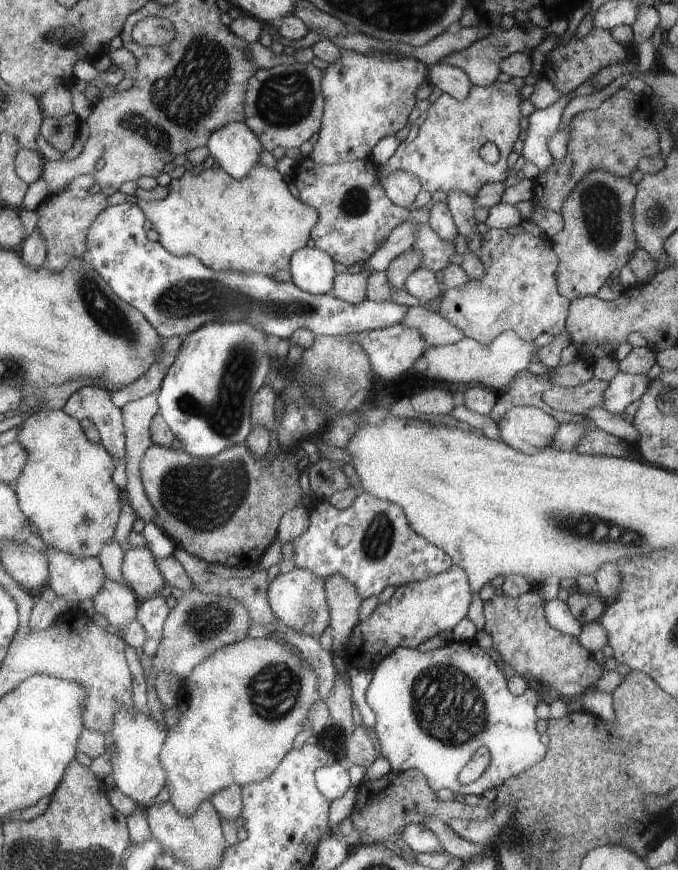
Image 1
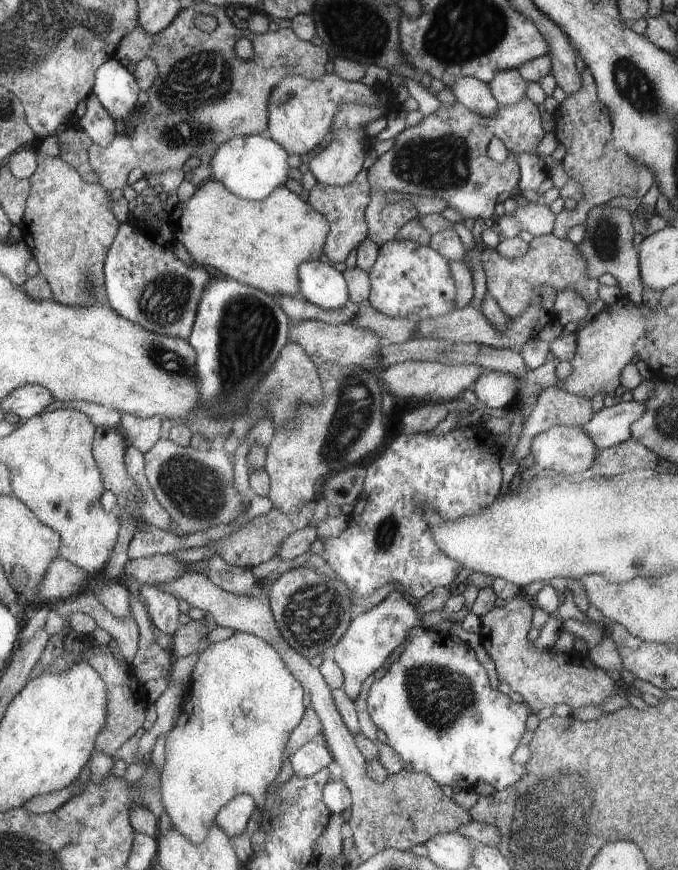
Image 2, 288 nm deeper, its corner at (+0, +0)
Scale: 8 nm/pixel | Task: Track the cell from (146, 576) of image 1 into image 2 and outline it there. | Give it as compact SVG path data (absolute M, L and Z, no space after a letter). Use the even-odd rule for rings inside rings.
M139 584L137 598L143 602L153 628L157 628L163 634L173 636L173 632L179 626L179 622L177 622L177 618L181 614L179 602L171 594L159 590L155 584Z

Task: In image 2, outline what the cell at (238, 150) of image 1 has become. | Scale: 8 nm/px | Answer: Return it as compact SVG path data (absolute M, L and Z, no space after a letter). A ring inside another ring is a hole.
M233 136L215 150L215 154L209 160L209 172L215 180L219 180L227 192L233 196L239 196L243 200L263 200L267 194L271 194L277 186L285 184L287 180L287 154L285 150L275 144L275 140L267 140L263 136Z

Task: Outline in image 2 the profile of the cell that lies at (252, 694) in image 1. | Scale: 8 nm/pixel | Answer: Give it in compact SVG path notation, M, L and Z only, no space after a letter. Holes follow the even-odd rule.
M235 632L223 642L213 642L197 656L191 670L191 684L181 704L175 726L165 734L165 764L161 770L161 806L177 828L193 844L207 838L209 826L215 826L219 810L231 798L253 796L257 806L263 806L267 790L275 784L281 768L281 754L287 748L289 732L303 722L303 690L299 680L291 674L285 660L263 642L259 636Z

